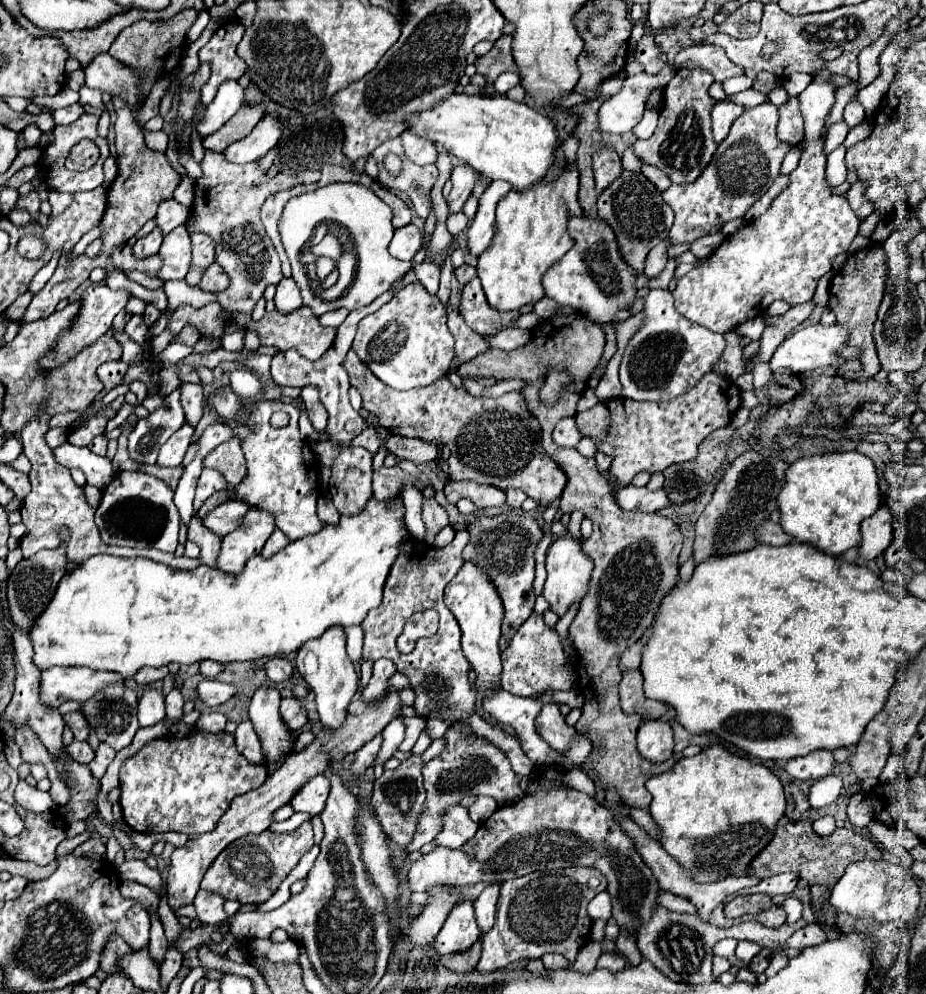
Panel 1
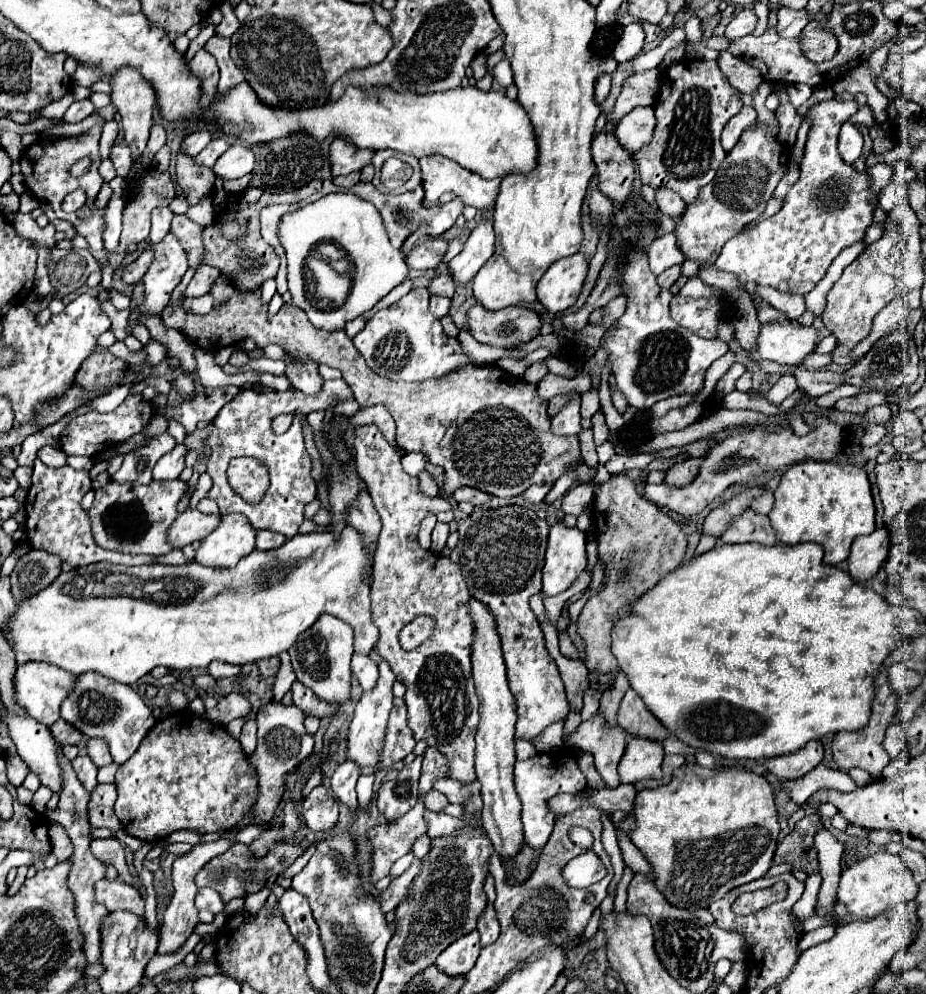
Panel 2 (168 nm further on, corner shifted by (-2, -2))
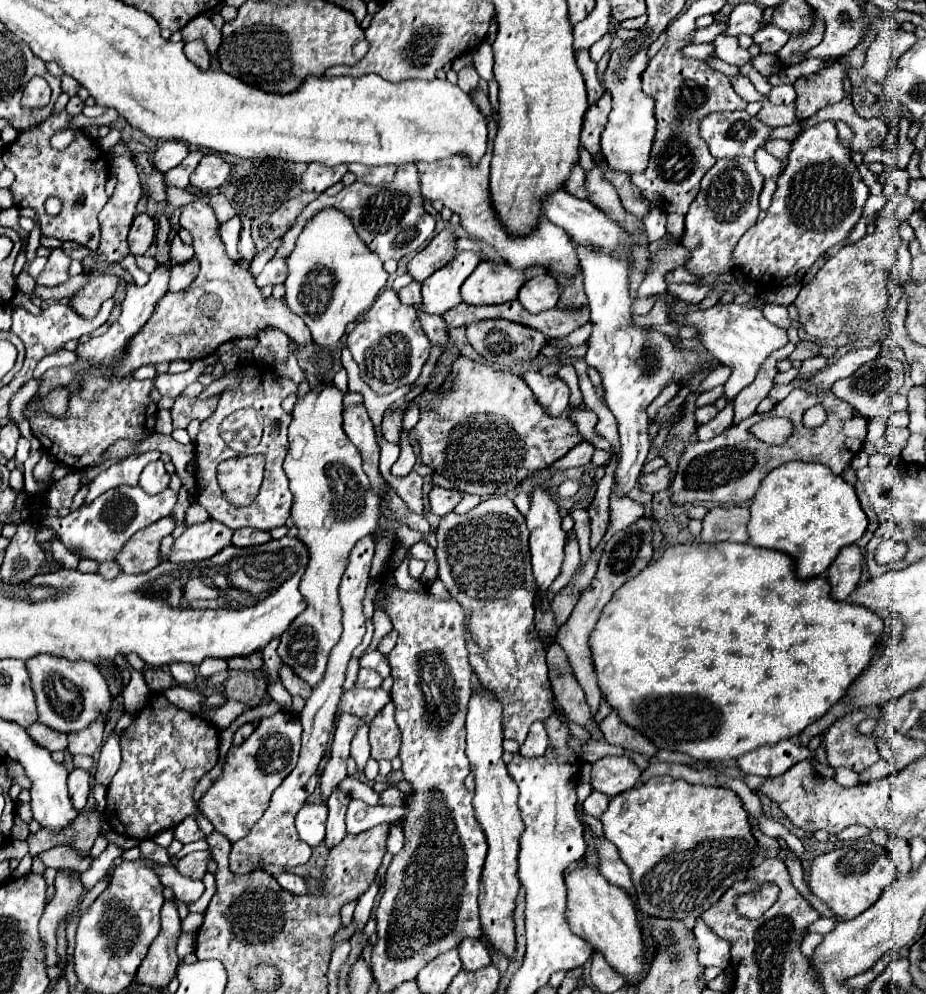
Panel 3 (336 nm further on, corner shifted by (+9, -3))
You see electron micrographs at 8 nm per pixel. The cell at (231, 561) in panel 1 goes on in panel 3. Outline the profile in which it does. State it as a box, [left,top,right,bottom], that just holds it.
[170,520,234,562]

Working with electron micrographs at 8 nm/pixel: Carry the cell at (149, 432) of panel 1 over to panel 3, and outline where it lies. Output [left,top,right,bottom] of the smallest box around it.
[84,452,160,502]

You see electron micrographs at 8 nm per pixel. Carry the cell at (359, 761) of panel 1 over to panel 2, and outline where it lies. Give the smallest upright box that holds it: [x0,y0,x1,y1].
[331,761,359,809]

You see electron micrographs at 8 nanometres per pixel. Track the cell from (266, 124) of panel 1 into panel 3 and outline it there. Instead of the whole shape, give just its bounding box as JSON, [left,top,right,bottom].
[190,154,230,190]

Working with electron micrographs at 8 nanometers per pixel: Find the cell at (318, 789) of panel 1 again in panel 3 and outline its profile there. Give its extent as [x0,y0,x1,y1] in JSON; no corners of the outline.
[296,802,328,846]

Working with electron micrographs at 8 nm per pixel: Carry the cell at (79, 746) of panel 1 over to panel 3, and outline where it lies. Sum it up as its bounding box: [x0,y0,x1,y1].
[68,770,90,810]

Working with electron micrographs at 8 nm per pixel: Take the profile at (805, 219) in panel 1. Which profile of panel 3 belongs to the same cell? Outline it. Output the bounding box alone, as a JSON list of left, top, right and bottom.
[732,122,870,288]

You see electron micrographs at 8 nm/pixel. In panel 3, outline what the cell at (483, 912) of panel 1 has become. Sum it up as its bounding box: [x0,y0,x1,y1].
[458,938,492,970]

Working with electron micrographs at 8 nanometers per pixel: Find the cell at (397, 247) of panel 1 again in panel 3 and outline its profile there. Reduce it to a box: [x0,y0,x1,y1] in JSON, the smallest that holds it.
[408,230,456,280]

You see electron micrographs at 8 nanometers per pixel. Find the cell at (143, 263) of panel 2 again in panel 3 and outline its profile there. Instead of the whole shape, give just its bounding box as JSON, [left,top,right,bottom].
[70,272,120,318]

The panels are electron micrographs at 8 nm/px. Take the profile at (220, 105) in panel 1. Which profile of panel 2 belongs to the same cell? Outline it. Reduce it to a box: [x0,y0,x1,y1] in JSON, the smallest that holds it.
[181,129,213,157]

